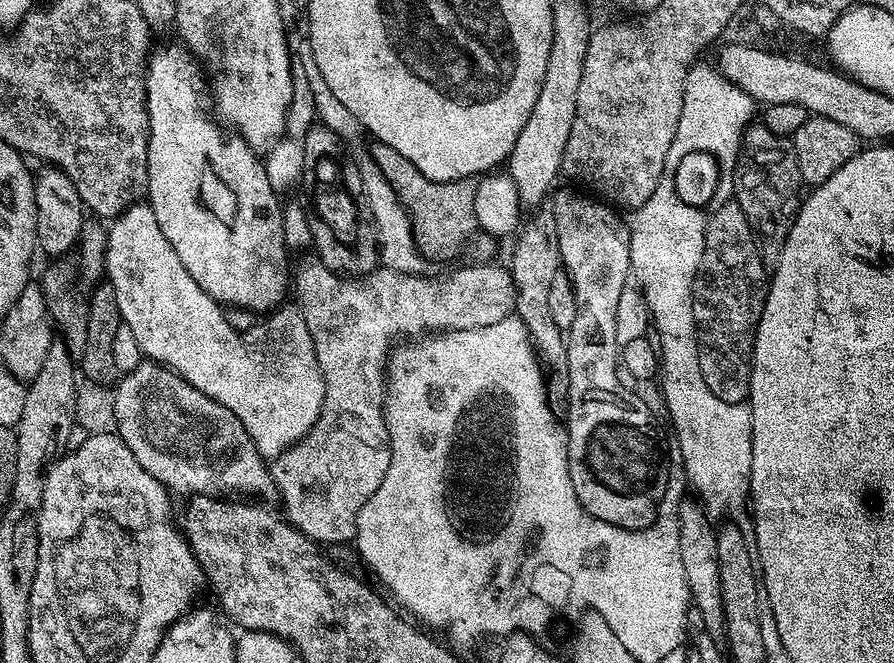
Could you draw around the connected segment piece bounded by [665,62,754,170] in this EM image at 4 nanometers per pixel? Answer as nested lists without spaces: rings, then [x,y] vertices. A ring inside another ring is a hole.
[[[702,62],[692,65],[685,78],[681,117],[678,118],[677,133],[666,154],[665,166],[675,170],[678,162],[691,152],[711,152],[720,158],[725,152],[729,158],[735,157],[742,146],[744,129],[753,119],[754,101],[740,88],[731,84],[715,67],[707,68]],[[749,119],[749,120],[748,120]]]

